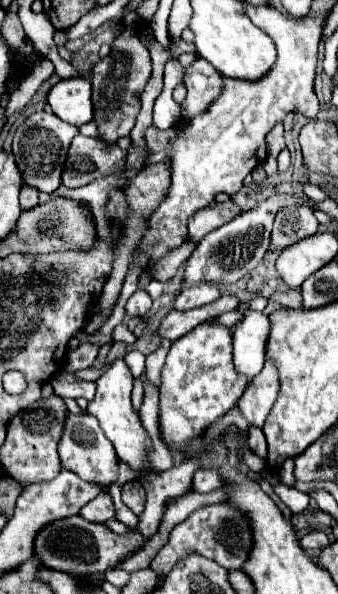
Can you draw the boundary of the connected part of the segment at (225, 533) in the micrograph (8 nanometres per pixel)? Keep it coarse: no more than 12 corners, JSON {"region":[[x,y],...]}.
{"region":[[227,504],[195,510],[171,530],[151,568],[165,578],[191,554],[241,568],[249,520]]}

